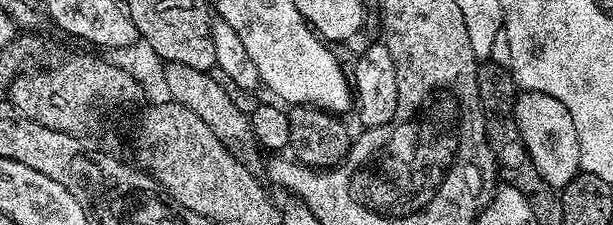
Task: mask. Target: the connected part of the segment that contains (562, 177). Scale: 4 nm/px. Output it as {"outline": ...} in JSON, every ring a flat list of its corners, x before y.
{"outline":[[524,90,515,99,513,117,523,133,523,143,537,172,541,172,544,180,553,187,567,186,580,169,577,131,565,105,544,92]]}

